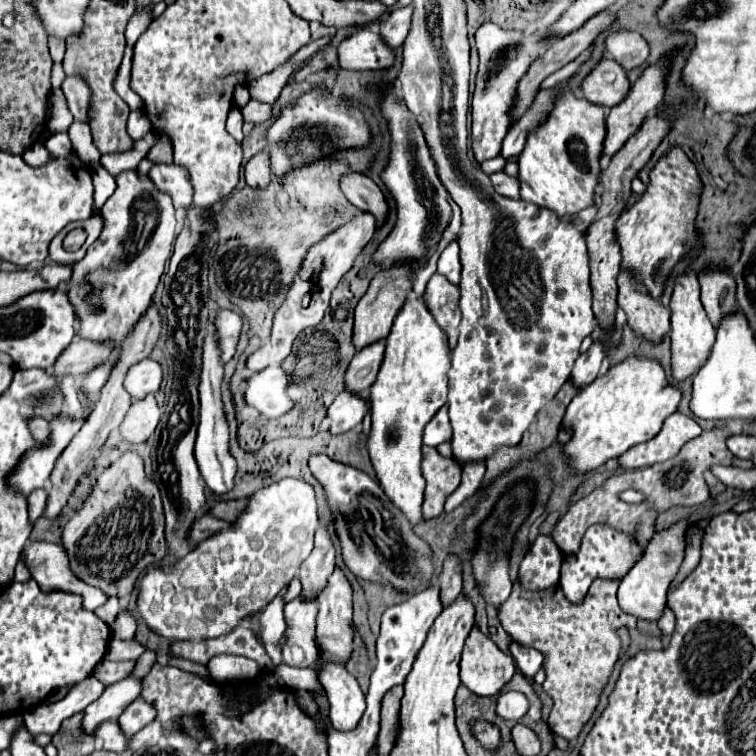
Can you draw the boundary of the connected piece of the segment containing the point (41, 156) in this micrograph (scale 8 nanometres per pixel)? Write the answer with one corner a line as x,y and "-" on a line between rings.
34,144
32,148
28,148
28,150
26,150
26,154
24,154
22,158
24,158
24,162
26,162
28,166
38,168
38,166
44,166
44,164
48,164
48,162
50,162
50,152
48,152
44,146

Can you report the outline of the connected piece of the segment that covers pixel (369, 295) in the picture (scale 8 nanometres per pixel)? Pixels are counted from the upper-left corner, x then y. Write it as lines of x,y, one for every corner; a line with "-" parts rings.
398,264
398,266
392,266
390,270
378,272
374,276
368,292
358,302
356,312
354,312
354,338
352,338
352,342
354,342
356,350
362,350
362,348
370,346
372,342
386,340
386,334
390,334
390,326
394,322
394,316
398,314
400,306
404,304
410,288
412,288
412,274
414,274
412,266

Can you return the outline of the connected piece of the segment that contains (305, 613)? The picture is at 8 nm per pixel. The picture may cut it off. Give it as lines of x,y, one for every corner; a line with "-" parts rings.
300,598
288,602
284,606
284,620
286,620
286,632
284,632
284,646
282,646
282,658
284,664
294,668
310,667
318,658
315,645
316,616
318,604
314,602
302,602

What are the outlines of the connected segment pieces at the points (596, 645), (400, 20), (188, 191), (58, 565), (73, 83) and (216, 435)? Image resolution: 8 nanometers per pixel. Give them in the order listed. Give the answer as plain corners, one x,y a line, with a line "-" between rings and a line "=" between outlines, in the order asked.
596,578
592,582
592,588
586,594
586,600
580,606
574,606
564,598
560,588
546,588
546,590
540,590
540,592
530,592
530,590
522,588
516,582
514,590
512,590
512,596
498,608
502,628
516,642
522,642
524,646
532,646
532,648
544,652
544,656
546,656
546,680
544,680
542,688
554,700
554,708
550,712
548,726
554,734
558,734
562,738
568,738
568,740
576,738
582,724
594,712
594,708
598,704
598,698
596,698
598,694
596,692
606,682
614,662
620,656
620,638
616,638
616,630
620,626
636,628
636,624
638,624
638,618
634,618
632,614
622,612
622,608
618,606
618,600
616,600
618,584
620,584
620,580
=
412,6
398,8
394,10
386,20
380,22
380,36
390,48
402,46
408,30
410,30
410,16
412,16
=
156,164
150,170
150,180
158,186
158,190
170,194
176,210
186,210
186,206
192,206
192,186
182,166
=
30,542
24,548
24,558
28,570
42,586
42,590
46,592
64,590
72,594
82,594
84,608
88,610
96,610
108,602
108,596
102,594
102,590
88,586
80,578
74,578
64,546
48,544
48,542
=
66,76
62,82
62,92
68,102
68,110
72,112
76,122
90,122
90,88
86,80
78,76
=
212,324
208,326
208,336
204,340
204,356
202,356
202,376
200,376
200,426
196,438
196,462
200,466
200,474
206,480
208,488
222,494
232,490
236,462
228,452
228,424
224,420
224,408
220,402
220,384
222,384
222,360
216,348
216,334

